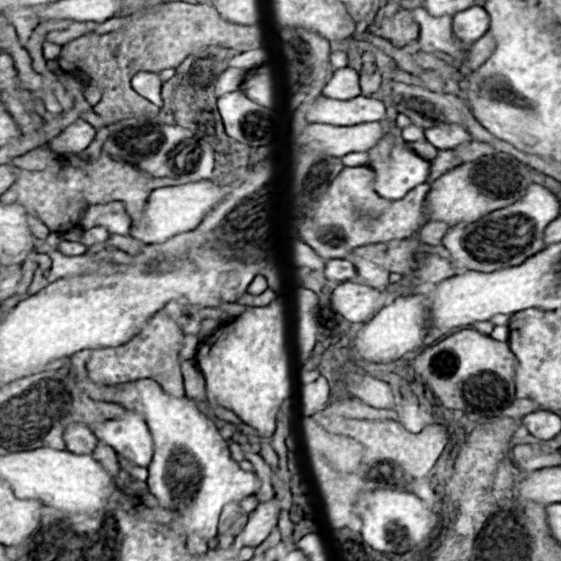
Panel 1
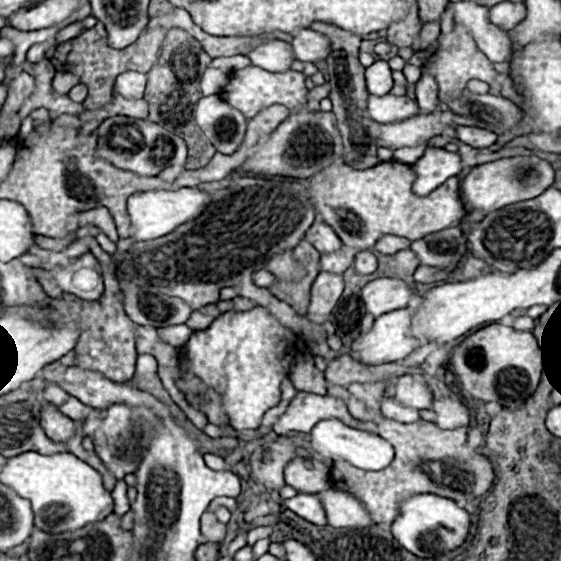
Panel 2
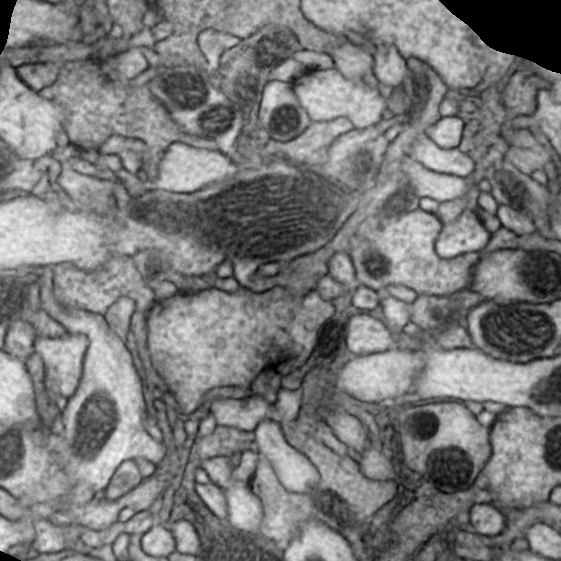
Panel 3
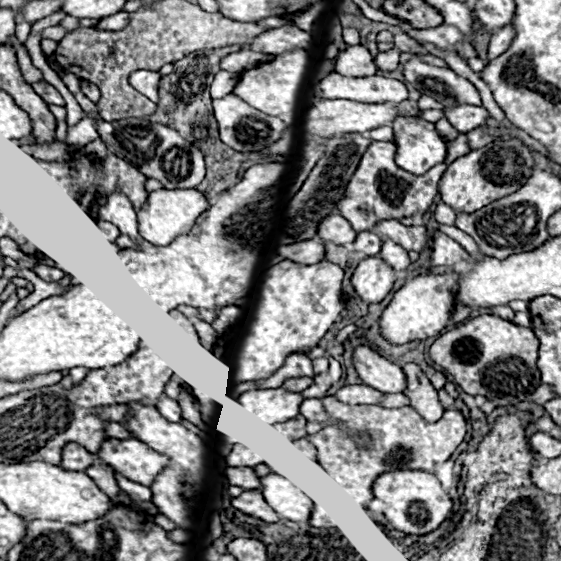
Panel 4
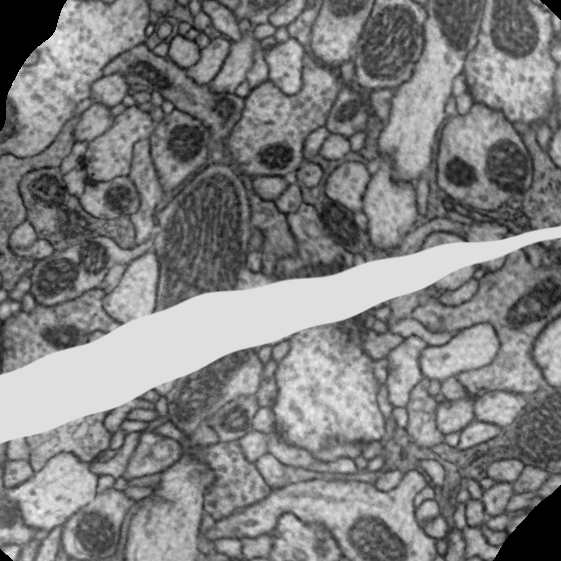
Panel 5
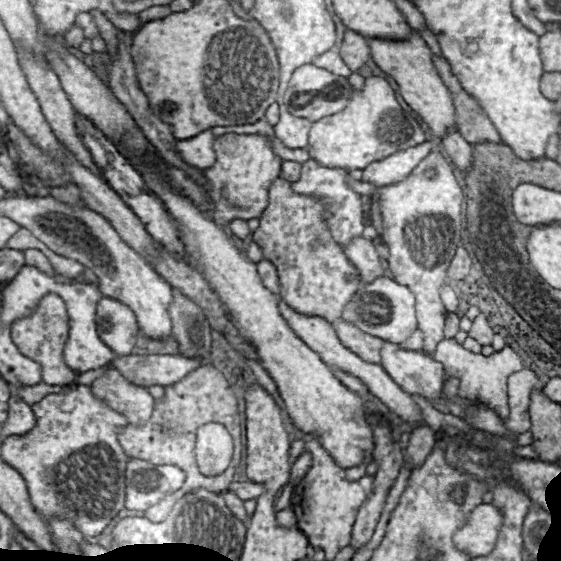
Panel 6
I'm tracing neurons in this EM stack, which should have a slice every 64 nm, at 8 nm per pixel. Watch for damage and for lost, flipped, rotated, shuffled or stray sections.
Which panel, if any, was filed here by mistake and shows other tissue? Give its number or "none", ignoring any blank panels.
6

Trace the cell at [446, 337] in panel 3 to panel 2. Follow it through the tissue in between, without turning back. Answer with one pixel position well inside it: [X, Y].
[472, 268]

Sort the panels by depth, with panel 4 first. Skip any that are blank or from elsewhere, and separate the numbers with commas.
4, 1, 3, 5, 2

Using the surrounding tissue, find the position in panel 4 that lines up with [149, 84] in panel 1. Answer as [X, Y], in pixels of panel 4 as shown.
[148, 81]

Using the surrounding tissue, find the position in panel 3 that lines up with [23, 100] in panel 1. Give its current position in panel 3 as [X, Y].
[96, 11]

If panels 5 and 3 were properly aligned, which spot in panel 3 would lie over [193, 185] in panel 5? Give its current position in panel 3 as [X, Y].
[319, 189]

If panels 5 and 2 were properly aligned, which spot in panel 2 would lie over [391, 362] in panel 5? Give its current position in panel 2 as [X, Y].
[300, 400]

